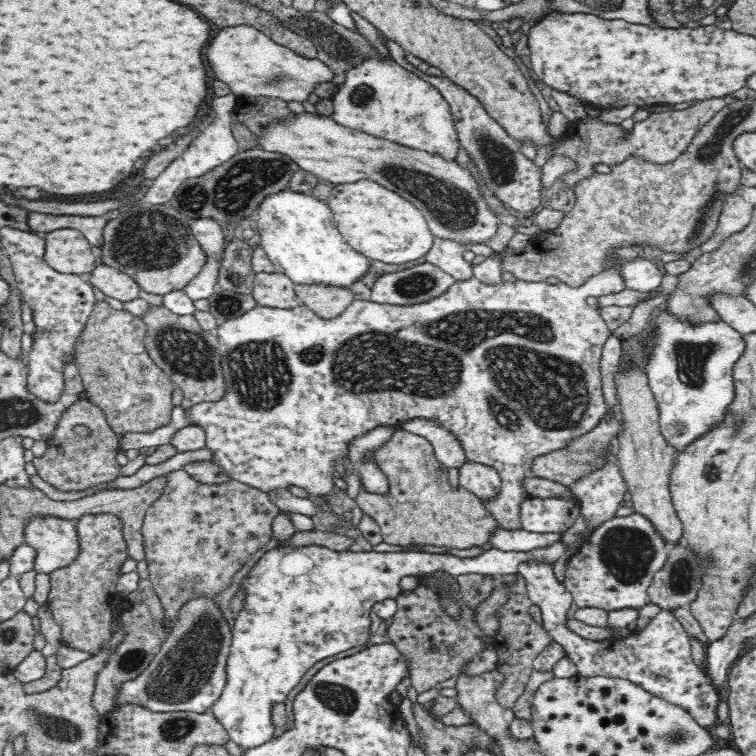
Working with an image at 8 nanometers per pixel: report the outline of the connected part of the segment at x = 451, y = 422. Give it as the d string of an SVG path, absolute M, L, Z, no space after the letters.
M614 268L614 270L603 270L600 274L592 275L578 286L570 286L567 282L562 281L551 284L547 281L530 282L522 279L514 281L502 279L497 283L482 283L480 279L472 275L463 281L455 280L454 284L451 284L441 295L424 302L393 305L356 299L342 314L329 319L316 315L310 307L304 304L289 308L257 305L250 312L246 312L238 318L222 322L215 332L219 340L225 393L218 400L204 401L192 405L190 408L183 408L183 405L176 406L171 411L171 420L166 426L160 426L152 432L124 434L120 437L119 449L128 451L171 444L177 430L189 425L198 426L204 429L206 436L204 447L212 453L209 461L218 466L218 469L224 475L228 475L230 479L262 490L264 493L272 488L296 486L307 489L315 495L329 496L333 477L335 477L332 462L342 456L348 456L348 442L352 442L360 434L366 434L368 430L372 430L378 425L401 428L406 421L430 418L450 430L452 434L456 434L457 439L464 446L466 460L492 466L499 473L501 477L500 492L496 493L495 497L480 500L481 505L488 514L491 514L498 525L504 528L518 529L520 526L520 502L529 496L524 493L522 481L531 476L531 460L570 447L577 439L593 432L607 418L609 411L603 397L603 375L600 362L604 343L611 336L611 330L600 316L599 309L590 307L586 303L586 298L588 296L598 297L602 294L616 294L624 289L624 281L617 275L617 270Z

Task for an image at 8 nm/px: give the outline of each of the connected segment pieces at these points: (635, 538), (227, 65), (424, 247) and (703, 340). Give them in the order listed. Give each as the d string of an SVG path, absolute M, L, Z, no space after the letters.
M638 512L612 518L596 528L582 551L569 560L562 583L580 608L639 610L649 601L647 588L654 573L664 566L669 548L650 518Z
M246 25L220 30L214 38L208 40L204 56L214 78L224 82L237 97L260 96L302 102L313 92L314 84L328 83L335 75L324 62L302 58L288 47L274 42L263 31Z
M362 179L333 185L328 196L326 204L332 209L344 240L367 258L386 264L404 264L422 258L432 246L435 236L430 230L427 218L418 212L414 204L374 181Z
M665 305L652 311L644 331L647 334L649 353L645 356L642 367L647 374L654 397L658 401L662 434L671 443L671 446L675 446L680 452L690 442L694 442L704 432L708 432L712 426L716 426L718 422L724 422L728 404L733 401L734 396L732 369L736 360L743 353L745 344L742 334L721 319L692 323L686 317L666 311Z

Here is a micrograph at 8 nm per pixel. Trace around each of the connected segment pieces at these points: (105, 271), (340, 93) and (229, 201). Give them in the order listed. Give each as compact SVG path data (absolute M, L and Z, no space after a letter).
M102 263L91 273L91 283L94 286L98 286L105 295L112 296L122 303L140 296L141 288L138 281L124 271Z
M352 11L351 17L354 21L353 30L368 41L375 53L370 55L370 58L366 55L364 62L357 63L356 66L348 68L348 72L345 72L343 81L337 84L335 93L331 96L333 106L331 117L338 124L344 125L349 129L358 129L376 138L388 140L412 150L436 154L446 160L446 162L456 160L461 144L457 137L457 130L455 129L449 102L434 85L424 81L415 73L410 72L410 70L402 68L394 60L386 45L388 44L388 38L383 32L380 32L371 22L362 18L357 12Z
M260 148L239 150L228 161L207 170L199 177L190 177L179 184L168 205L179 210L187 218L213 218L220 222L236 221L252 217L254 209L268 196L284 190L299 166L277 152Z

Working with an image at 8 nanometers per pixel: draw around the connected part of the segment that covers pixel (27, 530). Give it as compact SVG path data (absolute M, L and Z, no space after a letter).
M32 515L23 530L23 544L34 550L33 570L48 574L76 560L78 533L75 521L54 515Z

